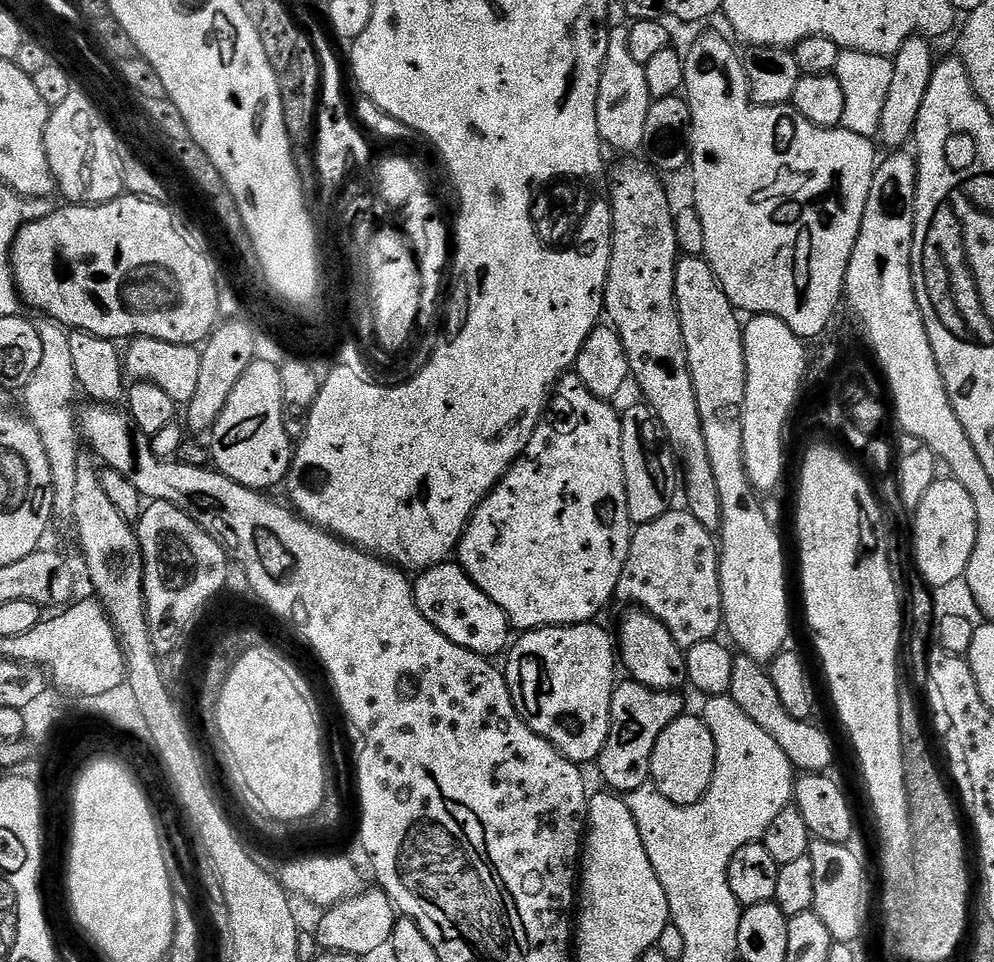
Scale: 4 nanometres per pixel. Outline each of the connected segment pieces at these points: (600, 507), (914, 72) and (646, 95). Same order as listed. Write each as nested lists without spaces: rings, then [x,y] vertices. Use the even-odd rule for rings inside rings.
[[[565,374],[560,377],[550,396],[550,407],[547,409],[546,418],[534,430],[528,440],[524,455],[508,468],[508,473],[496,483],[496,489],[480,503],[474,510],[466,530],[460,535],[458,549],[458,563],[464,572],[490,598],[490,602],[498,602],[506,614],[509,625],[513,629],[531,630],[534,628],[555,628],[565,624],[586,624],[597,619],[596,616],[608,603],[612,596],[617,595],[622,570],[626,566],[626,558],[630,554],[630,542],[634,525],[628,513],[628,499],[626,498],[626,482],[622,470],[622,426],[620,425],[621,413],[611,408],[607,399],[595,396],[581,382],[575,374]]]
[[[919,35],[911,36],[901,48],[895,49],[894,55],[891,57],[888,89],[878,129],[879,143],[881,145],[884,143],[888,150],[903,149],[904,143],[907,140],[909,143],[913,139],[918,110],[922,110],[922,98],[926,98],[926,86],[930,86],[934,67],[932,48],[928,44],[931,43]]]
[[[613,27],[608,33],[606,46],[606,62],[602,70],[602,78],[598,86],[598,134],[605,145],[608,144],[620,154],[636,154],[644,148],[646,134],[646,114],[650,114],[650,106],[654,97],[650,94],[650,86],[646,86],[646,70],[630,55],[630,38],[628,28]]]

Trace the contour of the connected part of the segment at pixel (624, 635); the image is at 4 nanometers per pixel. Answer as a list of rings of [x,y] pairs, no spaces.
[[[643,610],[632,611],[636,612],[628,612],[621,618],[620,636],[618,632],[618,652],[622,657],[623,667],[624,664],[628,667],[627,675],[647,688],[657,688],[663,692],[683,689],[688,679],[685,649],[678,646],[670,630],[666,630],[666,626],[658,622],[658,618]]]

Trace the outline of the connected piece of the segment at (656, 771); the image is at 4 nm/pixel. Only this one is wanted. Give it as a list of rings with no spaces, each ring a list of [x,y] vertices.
[[[685,714],[670,722],[652,751],[651,783],[675,804],[693,804],[702,799],[714,778],[716,743],[699,715]]]

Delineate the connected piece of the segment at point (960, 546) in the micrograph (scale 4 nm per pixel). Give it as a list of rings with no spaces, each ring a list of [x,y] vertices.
[[[938,478],[926,490],[925,496],[914,509],[916,525],[912,532],[916,535],[915,567],[933,589],[939,590],[947,584],[959,581],[970,562],[970,554],[974,550],[974,542],[978,534],[978,514],[974,498],[962,486],[962,482],[951,478]]]

